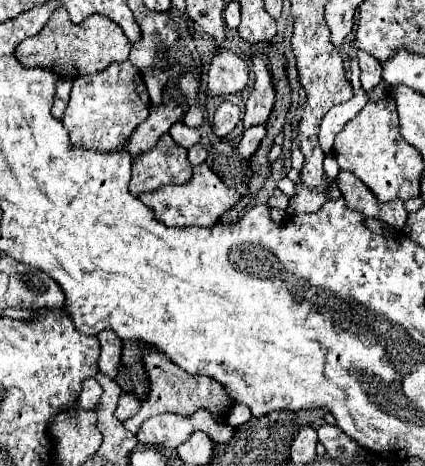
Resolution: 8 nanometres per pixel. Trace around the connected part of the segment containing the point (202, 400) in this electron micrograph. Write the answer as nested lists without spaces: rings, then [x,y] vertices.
[[[144,349],[144,365],[146,365],[146,371],[150,375],[150,383],[152,383],[152,389],[146,397],[146,401],[142,403],[138,415],[134,415],[134,419],[126,421],[124,425],[132,431],[132,433],[138,433],[140,431],[140,425],[148,419],[148,417],[154,417],[154,415],[160,415],[160,413],[180,413],[180,415],[190,415],[194,413],[196,409],[200,407],[208,407],[212,413],[216,415],[228,415],[232,403],[230,399],[226,397],[226,391],[224,387],[210,379],[210,377],[200,377],[200,375],[190,375],[182,369],[178,369],[178,365],[174,365],[164,353],[160,351],[152,351],[152,349]]]

